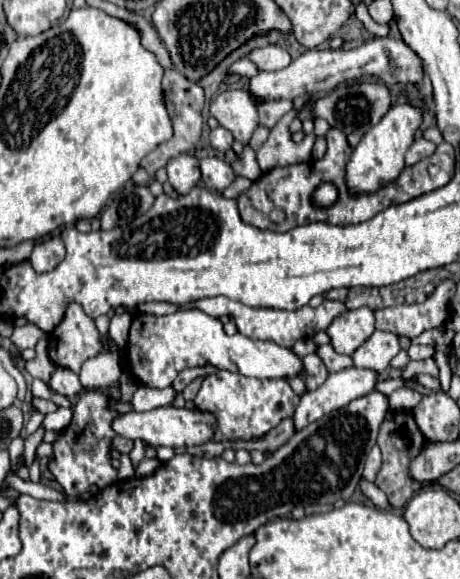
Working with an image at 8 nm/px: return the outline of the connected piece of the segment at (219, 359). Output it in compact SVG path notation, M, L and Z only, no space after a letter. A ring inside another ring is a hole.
M178 309L176 313L162 315L162 317L156 317L150 313L136 313L132 317L130 337L128 337L128 345L126 345L126 357L124 357L124 371L128 371L134 379L138 379L140 383L150 385L150 387L164 389L164 387L172 385L172 381L176 379L176 375L182 369L202 367L202 365L214 365L218 369L242 373L246 377L256 377L256 379L284 379L284 377L300 375L302 359L298 355L294 355L290 349L280 347L272 341L254 341L240 333L226 335L222 321L218 317L206 315L200 309Z

